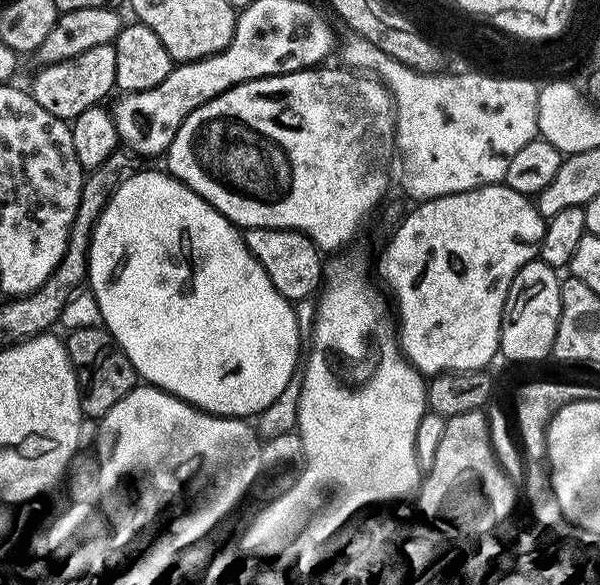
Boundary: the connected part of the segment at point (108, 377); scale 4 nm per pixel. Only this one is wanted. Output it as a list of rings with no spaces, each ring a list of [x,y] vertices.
[[[101,324],[92,327],[71,329],[65,334],[66,350],[78,371],[81,382],[82,411],[85,416],[101,419],[124,395],[138,388],[140,378],[136,367],[132,367],[132,359],[124,355],[124,351],[116,343],[116,339]]]

